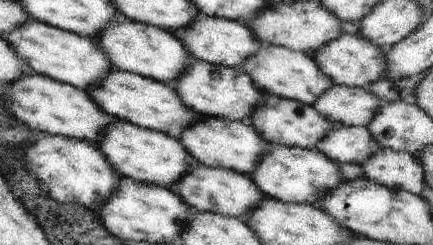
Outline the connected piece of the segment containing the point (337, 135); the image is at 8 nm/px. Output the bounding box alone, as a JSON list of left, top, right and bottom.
[316,123,380,164]

